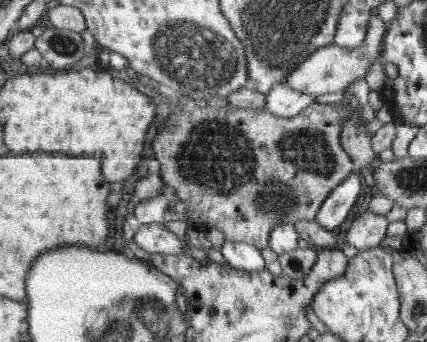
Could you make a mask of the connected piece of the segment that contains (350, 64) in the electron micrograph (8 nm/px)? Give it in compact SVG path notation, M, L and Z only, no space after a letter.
M371 16L369 25L366 26L366 37L359 47L347 49L335 43L320 47L315 50L305 61L299 63L299 67L285 79L289 86L312 96L325 95L345 90L347 85L355 79L363 79L369 65L375 61L381 62L383 49L383 35L386 34L386 23L378 16Z

